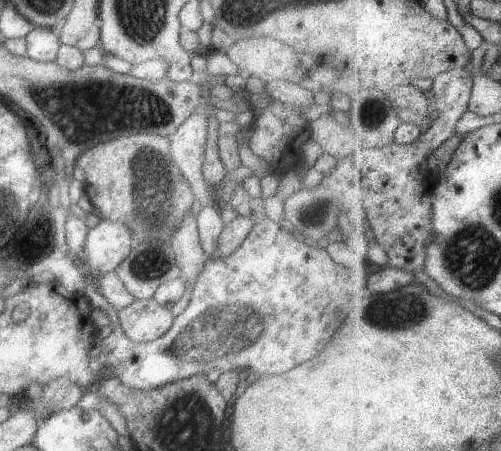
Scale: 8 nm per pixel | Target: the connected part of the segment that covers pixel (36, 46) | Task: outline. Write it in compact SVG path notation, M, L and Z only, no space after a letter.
M35 27L24 40L28 57L37 62L55 61L61 46L57 32L47 27Z

